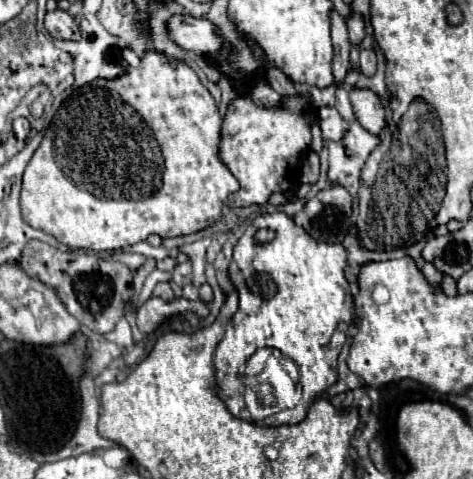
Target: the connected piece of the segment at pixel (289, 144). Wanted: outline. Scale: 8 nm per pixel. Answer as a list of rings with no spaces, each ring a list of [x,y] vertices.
[[[247,96],[233,100],[221,128],[221,158],[241,188],[229,196],[227,204],[231,208],[267,204],[273,192],[285,192],[291,186],[293,168],[299,166],[303,154],[309,150],[309,142],[311,128],[305,98],[283,98],[281,108],[261,108]]]

